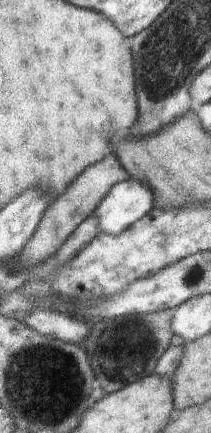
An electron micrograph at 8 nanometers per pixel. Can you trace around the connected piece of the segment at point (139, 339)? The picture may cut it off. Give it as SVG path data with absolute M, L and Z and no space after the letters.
M172 309L152 313L135 313L118 316L103 328L95 352L91 354L91 366L95 378L107 393L119 390L127 384L147 375L155 374L156 364L161 355L171 346L174 332L171 328Z

